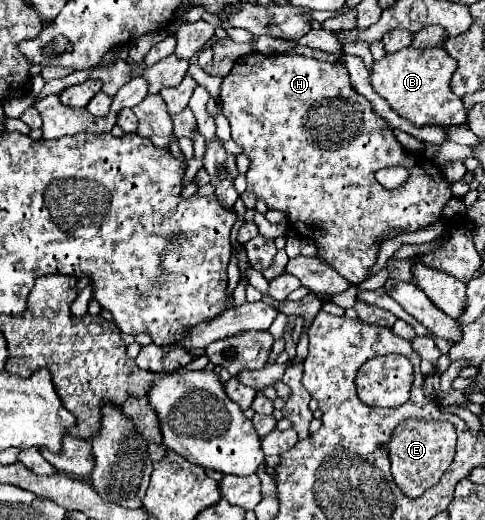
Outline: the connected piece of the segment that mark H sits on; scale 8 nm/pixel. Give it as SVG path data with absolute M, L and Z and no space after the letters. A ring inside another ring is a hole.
M260 52L256 54L248 54L248 56L242 56L236 66L232 68L232 72L224 78L224 84L222 84L222 92L220 92L220 106L222 106L222 114L230 120L230 126L232 126L232 140L236 144L240 144L244 148L244 154L250 158L250 170L246 174L246 180L248 180L248 190L254 192L260 200L264 200L268 204L270 210L280 210L288 216L288 222L292 224L292 228L300 234L300 236L306 236L310 240L314 240L316 248L318 248L318 256L330 264L332 268L336 268L350 284L360 284L364 280L370 278L370 268L376 264L376 258L378 258L378 250L380 250L380 244L382 240L386 240L384 232L416 232L416 230L422 230L426 226L432 226L436 222L442 222L444 220L444 206L450 198L454 198L452 190L450 190L450 182L442 176L442 170L432 162L428 160L426 156L422 154L410 154L404 150L404 146L396 140L396 136L392 134L392 128L390 124L378 116L372 108L372 104L362 96L358 94L352 84L350 84L350 76L348 76L348 70L344 66L344 62L324 62L324 60L314 60L314 58L306 58L306 56L288 56L288 54L274 54L274 56L264 56ZM386 166L406 166L410 176L408 180L394 188L394 190L386 190L384 186L378 184L378 180L374 178L374 174L380 170L380 168L386 168Z

